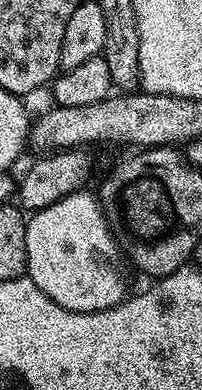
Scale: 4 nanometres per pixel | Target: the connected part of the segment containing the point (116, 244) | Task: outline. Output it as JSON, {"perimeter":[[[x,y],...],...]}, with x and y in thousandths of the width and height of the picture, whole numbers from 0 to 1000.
{"perimeter":[[[396,487],[307,503],[262,528],[208,533],[134,567],[134,692],[129,705],[223,751],[282,785],[322,785],[347,800],[495,800],[574,790],[634,767],[629,687],[614,638],[540,572],[530,546],[465,490]]]}

